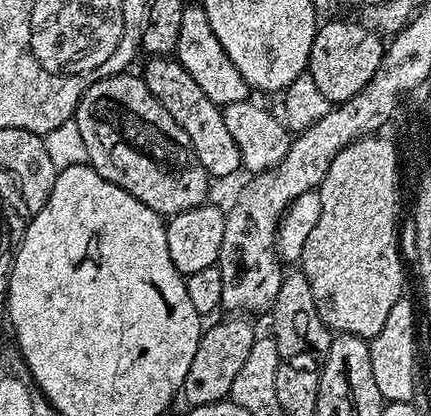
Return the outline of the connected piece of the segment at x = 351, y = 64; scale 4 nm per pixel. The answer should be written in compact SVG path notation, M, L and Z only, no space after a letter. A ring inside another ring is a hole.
M329 20L325 24L324 21L317 29L315 42L311 42L307 72L330 105L345 104L355 98L355 94L359 94L367 82L371 82L371 74L379 70L385 49L382 37L365 23L357 20Z

